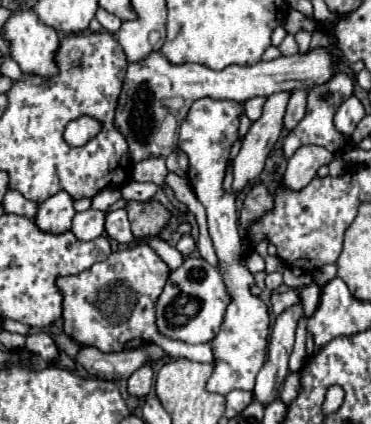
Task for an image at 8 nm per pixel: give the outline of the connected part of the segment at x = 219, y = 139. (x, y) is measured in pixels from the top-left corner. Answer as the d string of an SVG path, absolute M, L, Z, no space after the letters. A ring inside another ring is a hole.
M201 98L195 100L179 128L179 148L189 158L187 180L197 194L199 202L207 210L207 224L209 236L213 240L217 258L219 258L219 272L225 280L229 292L229 306L223 318L223 324L215 338L211 340L213 346L213 374L207 382L207 390L215 394L229 394L231 390L253 390L255 376L261 370L267 358L267 340L269 340L269 312L267 304L251 292L255 284L253 274L243 264L241 256L241 236L239 236L239 218L235 208L235 198L231 192L223 192L223 176L225 176L225 162L231 154L231 146L239 138L239 116L245 114L241 102L231 100L213 100Z

